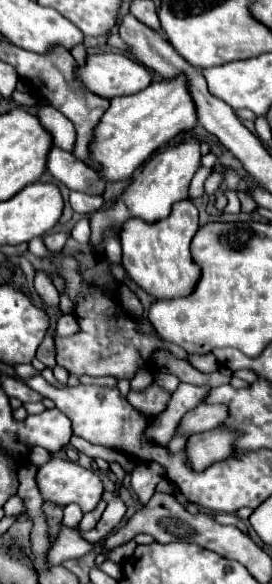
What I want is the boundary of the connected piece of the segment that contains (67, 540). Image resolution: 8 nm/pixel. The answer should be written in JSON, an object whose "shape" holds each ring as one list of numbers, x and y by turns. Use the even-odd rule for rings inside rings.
{"shape":[[61,527,61,533,57,537,57,543,49,551,47,566,55,567,55,565,61,565,65,559,81,557,81,555,89,553,91,549,93,549,93,545,87,543,77,531,67,529,67,527]]}

